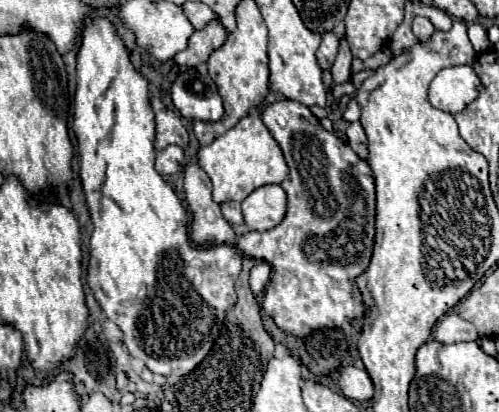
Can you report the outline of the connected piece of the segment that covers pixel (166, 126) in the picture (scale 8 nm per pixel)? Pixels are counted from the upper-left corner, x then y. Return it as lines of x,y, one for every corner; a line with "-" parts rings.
152,97
152,109
156,115
156,141
154,141
156,151
162,151
172,143
186,149
188,147
188,131
184,129
180,117
174,111
166,109
158,97

